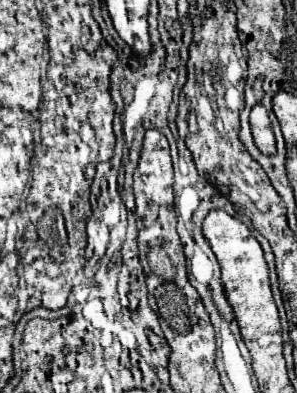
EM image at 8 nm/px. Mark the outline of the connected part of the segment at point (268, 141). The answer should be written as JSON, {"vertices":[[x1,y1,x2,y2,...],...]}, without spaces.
{"vertices":[[256,104,250,112,250,128,252,128,252,136,254,142,258,146,258,150,262,154,274,154,276,152,276,144,274,144,274,134,272,134,272,126,268,120,268,112,262,104]]}

